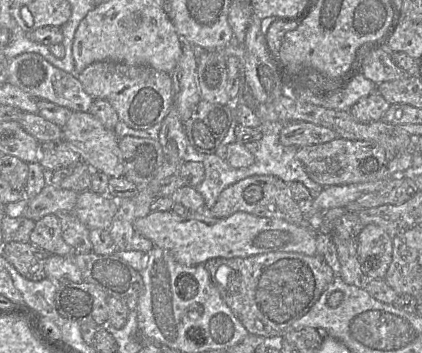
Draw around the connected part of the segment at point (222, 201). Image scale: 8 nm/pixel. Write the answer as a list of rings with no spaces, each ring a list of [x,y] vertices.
[[[272,175],[251,176],[228,186],[220,193],[210,209],[211,215],[215,218],[226,218],[236,212],[246,212],[258,217],[276,218],[298,226],[311,227],[303,205],[294,200],[287,183]]]

